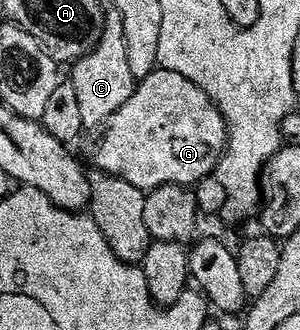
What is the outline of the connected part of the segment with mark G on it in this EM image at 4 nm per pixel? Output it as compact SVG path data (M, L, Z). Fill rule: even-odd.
M162 68L153 71L136 85L131 98L109 119L101 134L94 167L144 192L163 185L193 186L210 177L216 171L228 141L225 119L209 96L183 75Z

